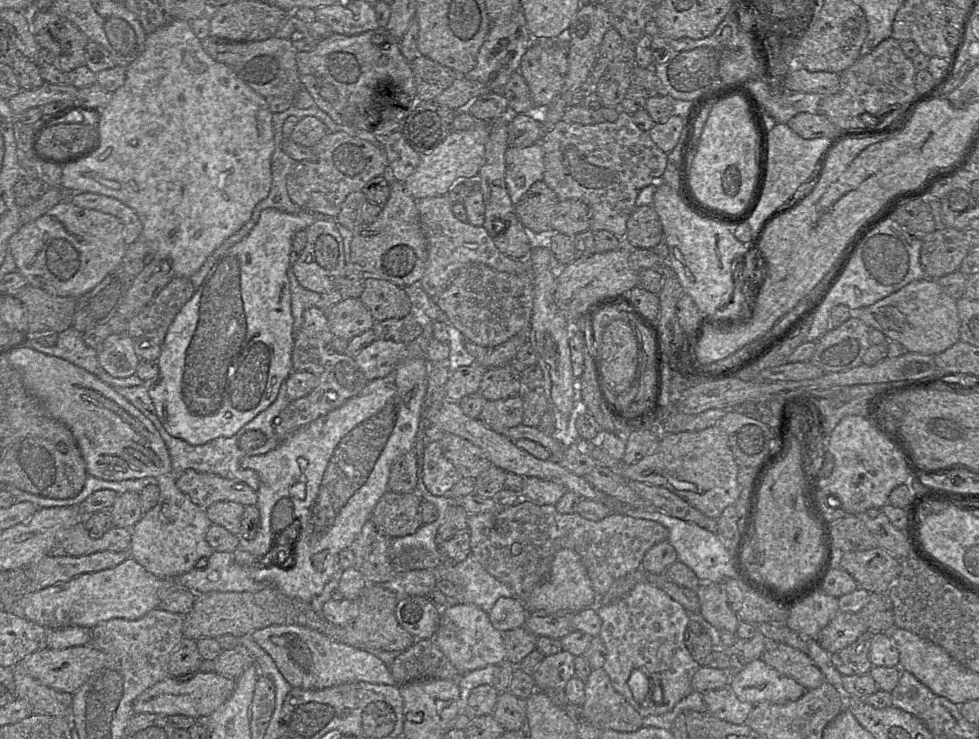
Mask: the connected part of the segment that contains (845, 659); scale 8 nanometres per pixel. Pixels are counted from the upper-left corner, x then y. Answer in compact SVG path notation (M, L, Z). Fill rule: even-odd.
M865 631L854 643L847 646L846 648L839 650L837 652L831 653L831 659L832 663L836 667L836 669L839 671L839 673L842 676L852 676L852 675L862 675L862 674L868 674L871 667L873 666L869 659L869 649L871 645L871 641L874 637L874 634L876 633L889 633L889 632L871 632L871 631Z

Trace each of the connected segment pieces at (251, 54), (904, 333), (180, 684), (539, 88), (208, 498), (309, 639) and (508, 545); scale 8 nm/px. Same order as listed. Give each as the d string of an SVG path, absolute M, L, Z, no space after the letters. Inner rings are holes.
M212 36L200 41L209 56L231 68L243 82L266 100L272 114L282 113L294 105L302 84L296 63L298 51L291 41L272 37L264 41L230 42Z
M936 280L912 281L868 307L852 310L852 317L881 331L888 340L899 342L909 352L939 354L960 341L960 321L957 300L946 294Z
M197 671L187 676L168 676L146 689L134 700L134 713L152 713L164 716L185 715L206 719L230 698L236 687L236 679L224 677L215 671Z
M531 44L523 55L519 72L525 79L534 107L544 109L560 94L568 74L568 53L564 44Z
M187 469L177 477L176 485L202 509L218 501L232 501L243 506L257 502L257 492L246 483L193 469Z
M273 624L253 631L250 637L272 657L292 688L316 690L360 681L397 685L389 666L374 654L334 641L319 631L305 626Z
M520 500L513 506L496 512L469 514L470 550L485 570L497 580L507 585L522 603L533 589L544 582L551 570L555 554L561 549L571 549L582 559L597 598L603 596L611 585L642 566L645 553L654 545L667 540L666 527L652 520L633 518L619 512L612 512L599 521L583 518L577 512L561 514L555 505L540 505L529 500Z

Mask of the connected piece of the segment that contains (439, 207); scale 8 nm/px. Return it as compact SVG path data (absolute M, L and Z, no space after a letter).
M446 195L416 200L420 227L427 243L427 267L419 286L429 297L437 297L454 280L459 270L468 264L481 263L497 271L514 275L530 275L530 257L512 259L499 251L484 226L474 226L459 221L452 212L452 204Z

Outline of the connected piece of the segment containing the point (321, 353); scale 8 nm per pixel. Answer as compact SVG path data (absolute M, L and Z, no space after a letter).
M318 307L306 309L303 313L303 323L295 336L292 351L292 367L294 371L312 373L318 380L317 386L307 395L291 401L273 421L275 435L279 443L288 439L292 434L342 406L350 398L358 395L369 382L354 360L354 356L337 353L330 349L334 338L331 333L326 311Z

